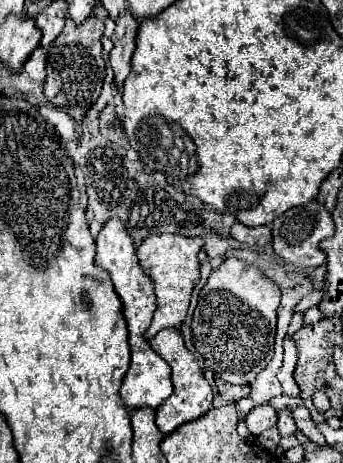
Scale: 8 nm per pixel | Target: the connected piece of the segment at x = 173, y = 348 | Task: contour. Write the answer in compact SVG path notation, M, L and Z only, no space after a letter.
M170 327L170 329L162 329L160 333L156 333L150 339L150 347L172 367L172 383L174 383L174 393L160 405L160 409L156 411L156 425L164 435L170 435L180 423L188 423L194 421L198 417L202 417L210 407L212 407L212 387L210 383L204 379L202 369L198 367L196 359L192 357L192 353L186 349L184 345L184 337L180 333L180 329Z

